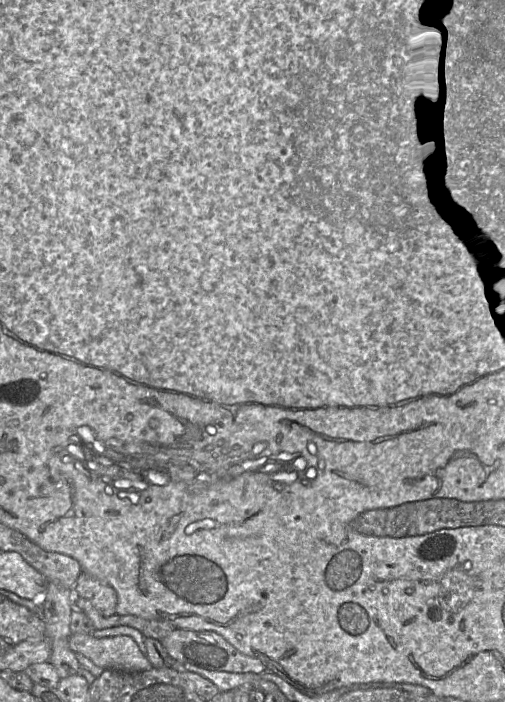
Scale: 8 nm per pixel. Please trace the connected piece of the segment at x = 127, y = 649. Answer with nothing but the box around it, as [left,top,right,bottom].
[69,633,152,672]

